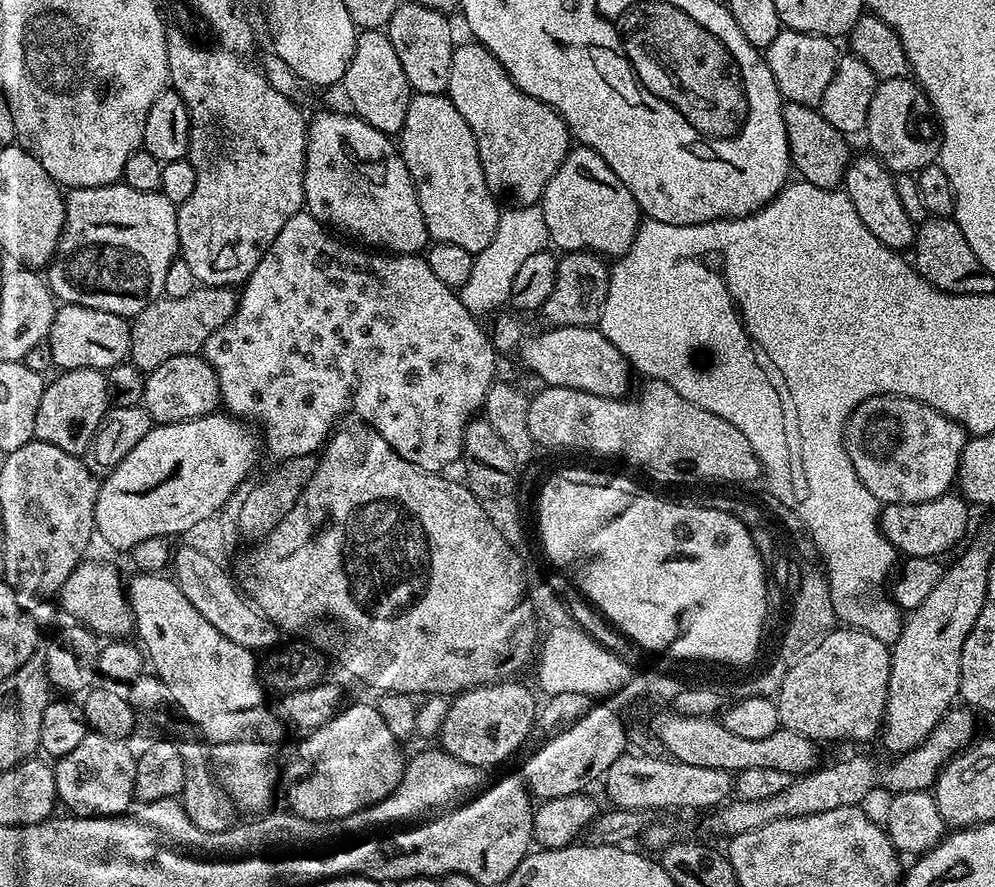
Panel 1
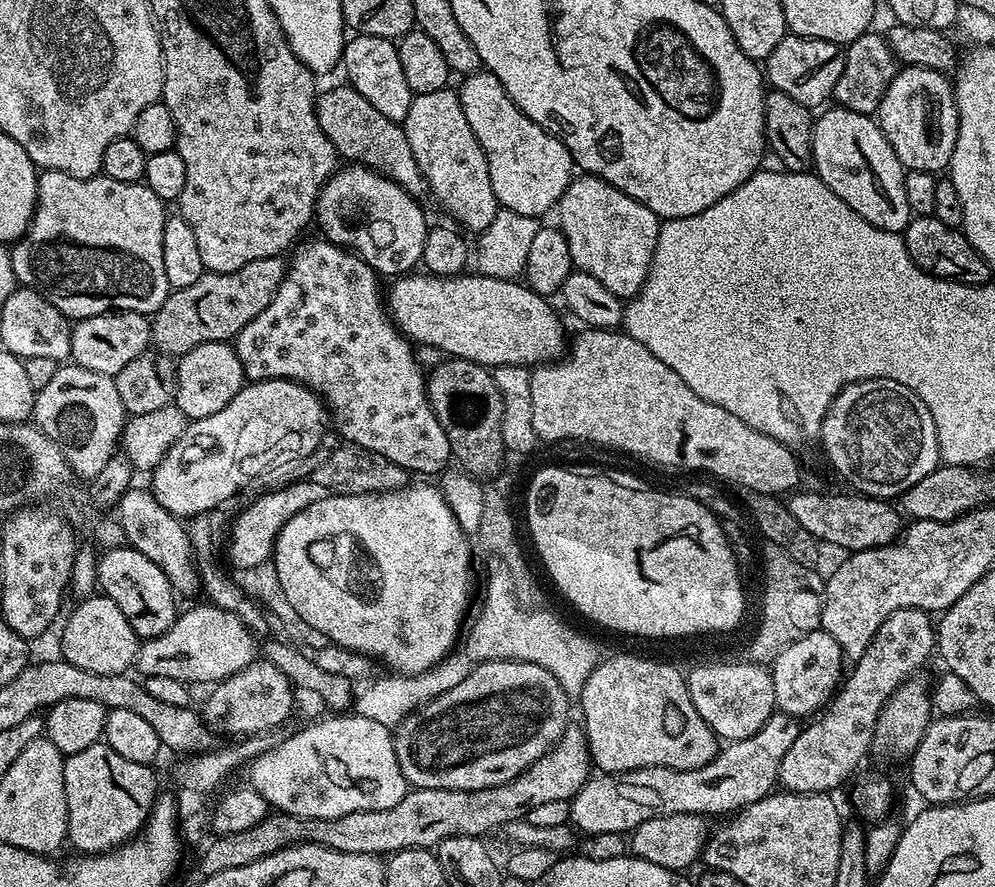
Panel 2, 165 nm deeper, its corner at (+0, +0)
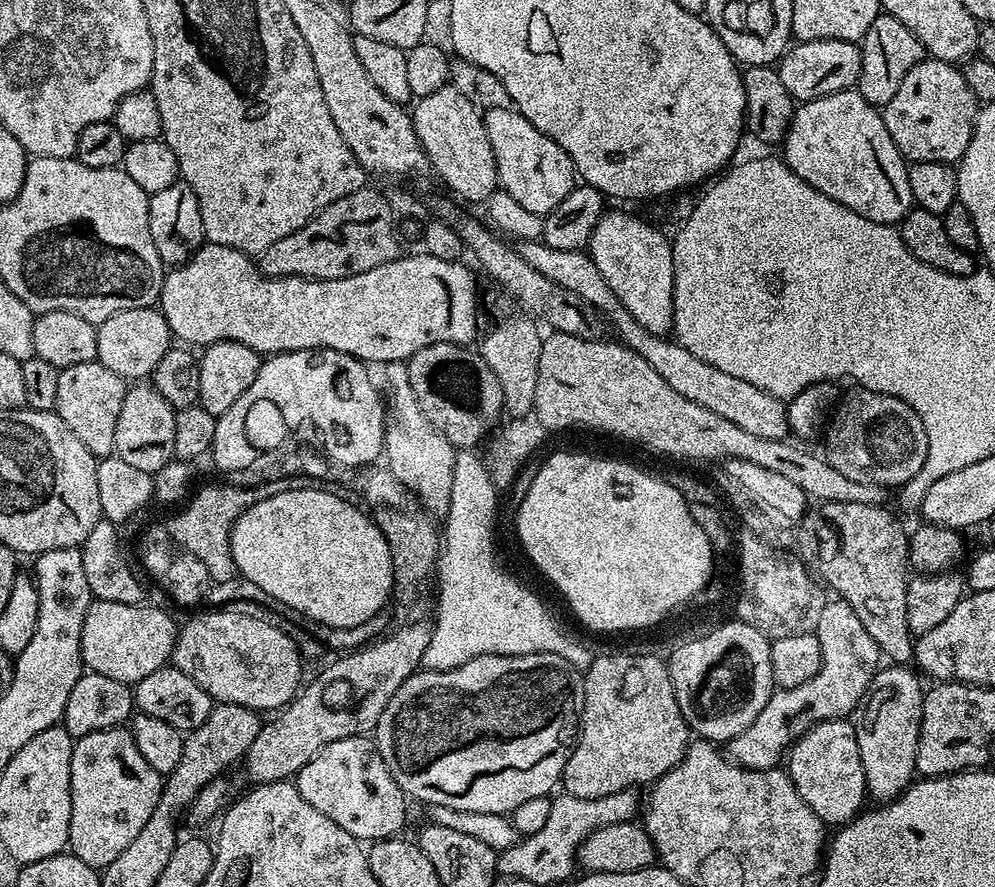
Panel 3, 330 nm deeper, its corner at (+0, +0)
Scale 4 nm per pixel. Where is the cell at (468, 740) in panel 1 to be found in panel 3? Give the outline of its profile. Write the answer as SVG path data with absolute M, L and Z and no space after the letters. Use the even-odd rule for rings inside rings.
M522 654L521 656L479 656L454 670L430 672L417 670L413 672L402 686L390 698L386 710L382 710L382 718L378 718L374 729L376 748L382 754L390 774L398 782L398 786L409 797L424 800L425 805L437 804L450 806L453 810L478 810L481 814L511 814L522 802L529 798L547 796L552 787L561 783L564 767L576 747L576 738L580 731L580 715L584 709L584 678L581 669L576 668L566 658L558 654Z

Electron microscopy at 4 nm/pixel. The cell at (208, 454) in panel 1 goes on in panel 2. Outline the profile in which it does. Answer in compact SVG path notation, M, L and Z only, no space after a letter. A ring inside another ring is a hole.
M257 380L255 382L245 383L244 388L238 394L234 394L234 398L226 406L222 406L222 410L218 410L218 414L210 414L210 418L202 418L189 423L187 430L182 434L182 438L178 438L178 442L174 442L174 446L170 446L170 450L158 462L156 468L151 469L152 484L150 491L154 498L179 518L191 518L204 513L211 513L216 510L220 503L226 498L230 498L235 492L239 491L244 484L250 482L258 474L262 474L267 468L274 467L278 463L290 462L291 459L300 459L303 456L309 456L317 451L318 446L324 440L324 416L326 420L326 405L317 396L312 389L307 388L304 384L299 384L296 380Z

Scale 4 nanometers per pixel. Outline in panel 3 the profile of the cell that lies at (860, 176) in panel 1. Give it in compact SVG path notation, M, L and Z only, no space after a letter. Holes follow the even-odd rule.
M859 90L835 92L822 98L803 101L792 115L782 151L784 163L790 166L790 170L794 170L794 174L798 174L798 178L810 182L814 190L822 190L826 198L834 198L834 202L854 210L854 214L870 218L870 222L899 225L914 207L910 194L908 164L898 146L894 146L890 130L886 130L881 109L866 102Z

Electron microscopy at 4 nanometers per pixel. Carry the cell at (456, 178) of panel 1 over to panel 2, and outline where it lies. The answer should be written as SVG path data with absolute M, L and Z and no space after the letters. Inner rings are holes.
M451 87L434 90L434 94L413 95L410 114L406 114L402 127L406 134L406 142L410 142L410 150L414 150L414 162L418 162L420 172L426 178L431 199L436 199L457 220L455 223L461 229L469 228L473 234L479 234L491 228L498 211L494 186L490 186L490 170L486 154L478 138L474 138L474 130L470 130L466 114L462 114L459 95Z

